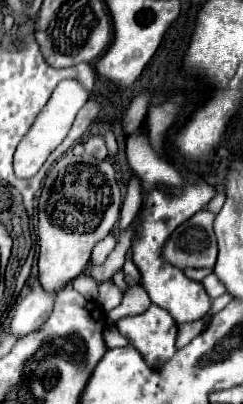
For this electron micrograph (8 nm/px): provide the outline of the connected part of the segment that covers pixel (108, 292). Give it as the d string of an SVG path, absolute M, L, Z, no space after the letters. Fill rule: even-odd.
M105 280L105 282L99 282L99 298L97 302L103 306L105 312L109 312L111 308L119 306L123 300L123 290L117 288L113 284L113 280Z

